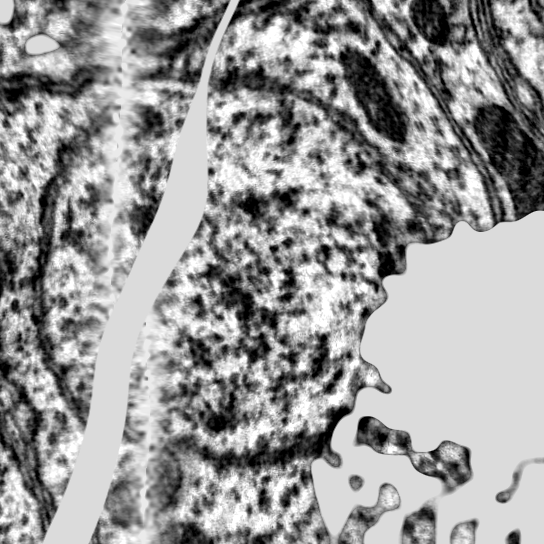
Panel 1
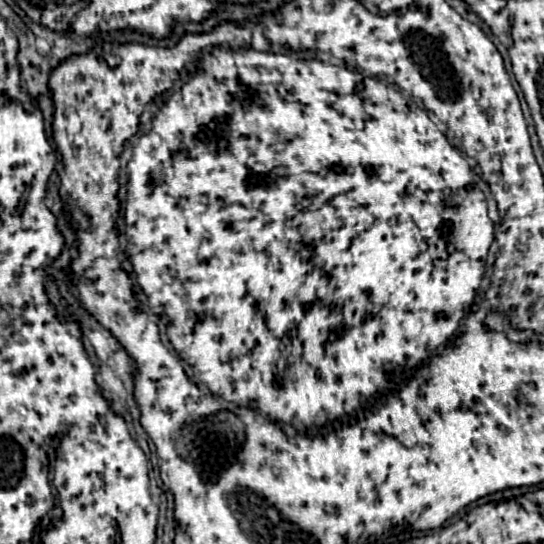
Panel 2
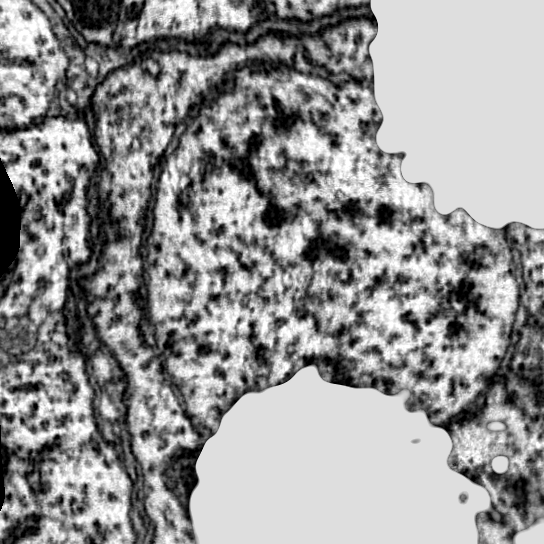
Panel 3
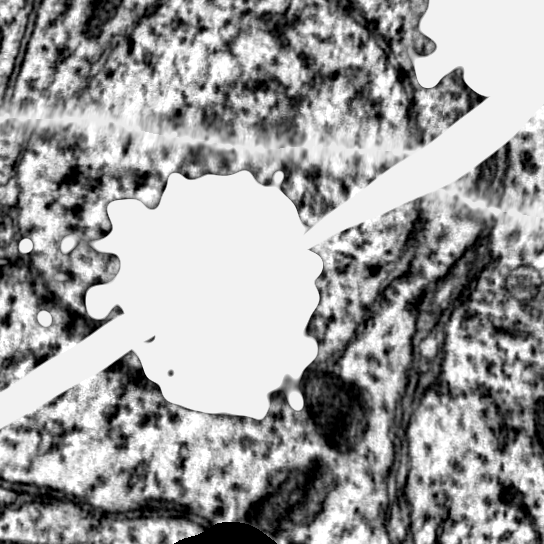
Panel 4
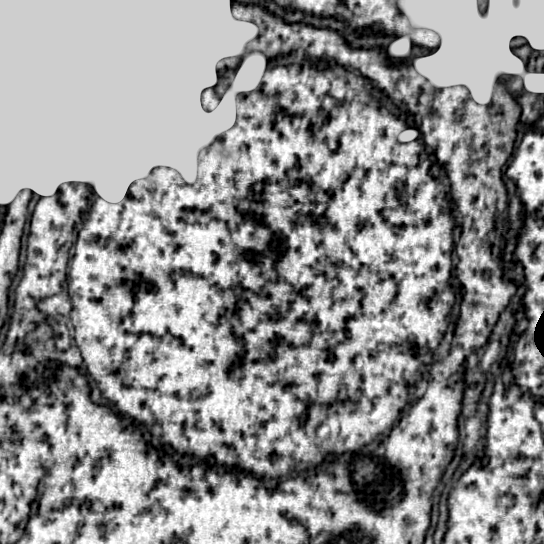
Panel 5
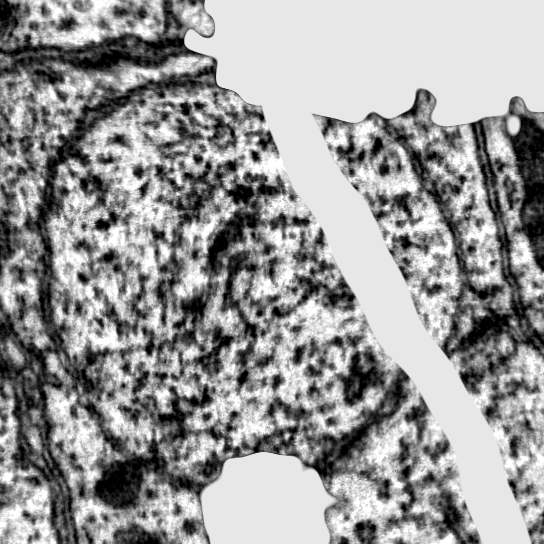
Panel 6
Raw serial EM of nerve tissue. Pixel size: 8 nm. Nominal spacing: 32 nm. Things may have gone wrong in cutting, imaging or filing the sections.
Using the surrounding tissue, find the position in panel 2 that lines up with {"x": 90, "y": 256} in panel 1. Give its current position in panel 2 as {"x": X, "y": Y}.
{"x": 179, "y": 201}

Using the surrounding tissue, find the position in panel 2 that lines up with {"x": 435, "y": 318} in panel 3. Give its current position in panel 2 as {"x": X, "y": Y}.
{"x": 420, "y": 254}

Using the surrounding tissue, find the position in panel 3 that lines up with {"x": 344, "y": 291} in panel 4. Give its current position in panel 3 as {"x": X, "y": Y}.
{"x": 199, "y": 369}

